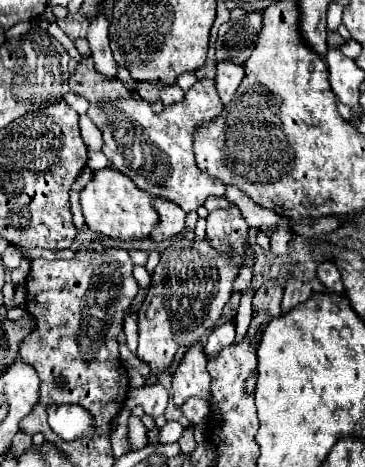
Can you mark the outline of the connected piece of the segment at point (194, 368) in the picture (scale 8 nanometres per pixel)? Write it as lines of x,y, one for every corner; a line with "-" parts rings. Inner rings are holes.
201,344
191,346
173,376
173,404
175,404
175,408
181,408
189,396
199,396
209,402
211,376
207,372
205,364
207,364
207,358
203,354

